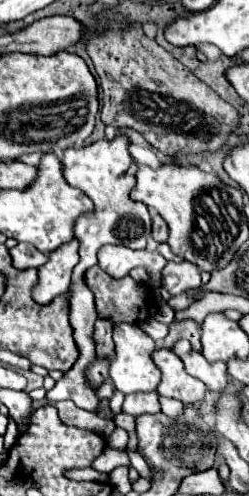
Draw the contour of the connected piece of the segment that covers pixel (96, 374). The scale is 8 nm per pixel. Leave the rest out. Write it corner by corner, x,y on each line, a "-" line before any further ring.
96,357
96,359
86,367
84,377
86,377
86,383
96,391
96,389
104,383
104,379
108,377
108,361

